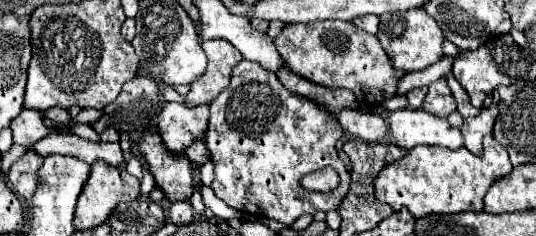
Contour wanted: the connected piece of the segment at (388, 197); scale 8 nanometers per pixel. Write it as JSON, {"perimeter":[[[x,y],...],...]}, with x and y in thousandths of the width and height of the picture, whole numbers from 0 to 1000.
{"perimeter":[[[909,572],[901,589],[901,665],[882,657],[868,623],[800,623],[778,614],[756,665],[733,682],[711,716],[700,750],[700,835],[711,860],[726,860],[737,894],[759,877],[771,919],[800,903],[864,903],[897,894],[901,835],[920,767],[950,742],[957,716],[950,657],[927,597]]]}

